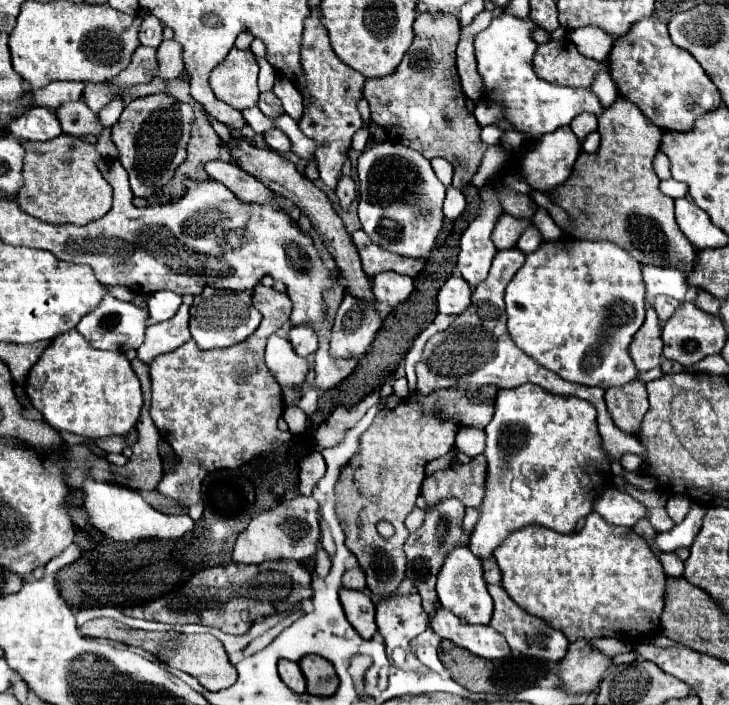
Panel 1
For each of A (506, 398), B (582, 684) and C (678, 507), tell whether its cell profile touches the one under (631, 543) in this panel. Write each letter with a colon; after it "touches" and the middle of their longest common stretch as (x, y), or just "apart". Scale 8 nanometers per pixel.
A: touches (541, 526)
B: touches (580, 638)
C: apart

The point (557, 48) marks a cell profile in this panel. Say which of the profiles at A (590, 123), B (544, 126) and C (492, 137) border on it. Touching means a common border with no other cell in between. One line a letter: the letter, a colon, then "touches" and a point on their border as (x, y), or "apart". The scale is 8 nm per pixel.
A: apart
B: touches (548, 80)
C: apart

